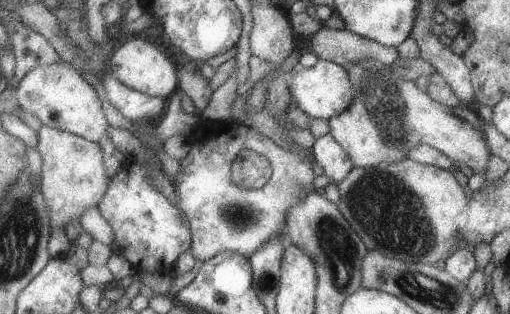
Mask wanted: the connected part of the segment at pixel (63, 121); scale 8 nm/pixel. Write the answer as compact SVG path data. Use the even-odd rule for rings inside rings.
M64 62L32 70L18 86L17 103L28 113L38 117L45 126L101 143L111 128L104 100L100 98L98 90L72 67L68 62Z

